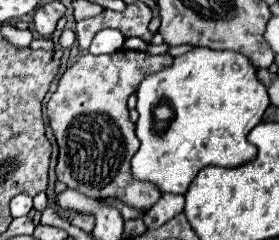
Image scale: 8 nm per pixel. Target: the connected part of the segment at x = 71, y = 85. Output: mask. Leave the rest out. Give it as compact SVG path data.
M118 50L106 56L84 54L62 74L46 108L50 128L60 148L56 164L56 176L60 182L86 196L120 198L142 212L156 204L160 190L154 184L136 180L130 170L130 160L138 152L140 142L126 102L144 76L168 68L172 60L170 54L152 56L136 50Z

